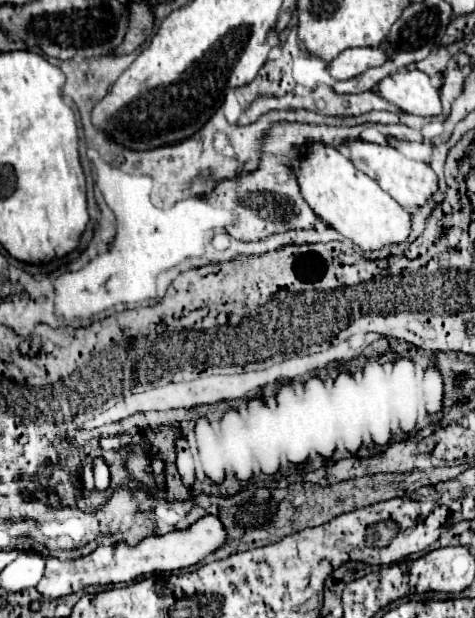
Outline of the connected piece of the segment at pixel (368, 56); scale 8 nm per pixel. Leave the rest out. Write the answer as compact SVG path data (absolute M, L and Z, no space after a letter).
M356 47L356 49L346 49L340 53L330 65L328 71L334 79L346 81L362 75L370 67L380 67L388 61L388 53L384 49L372 49L372 47Z

